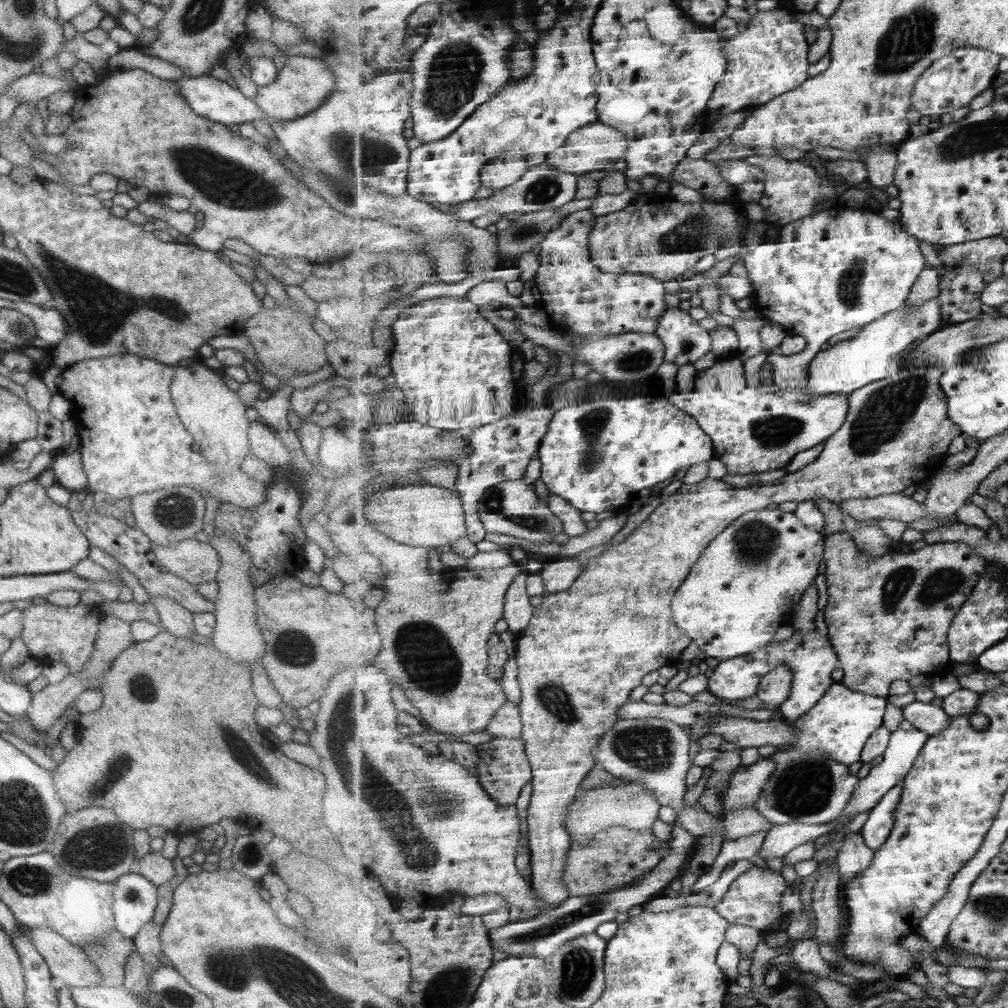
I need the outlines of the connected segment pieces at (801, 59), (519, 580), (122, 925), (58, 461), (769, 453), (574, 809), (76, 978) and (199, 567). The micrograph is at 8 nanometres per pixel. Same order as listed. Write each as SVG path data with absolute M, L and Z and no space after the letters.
M784 6L768 11L752 11L748 26L725 40L727 72L713 91L707 109L717 111L719 118L731 113L767 105L769 101L796 89L810 79L809 42L803 34L798 12Z
M521 570L521 574L513 580L506 594L504 619L508 624L507 630L516 634L528 628L535 612L531 604L531 596L527 594L527 578L529 578L529 573Z
M125 873L113 881L114 930L132 939L139 929L151 921L156 907L157 889L143 875Z
M58 450L50 464L56 484L68 492L77 493L88 488L77 450Z
M743 359L719 360L715 366L697 372L693 392L673 392L669 402L697 419L701 428L712 438L716 458L727 465L729 474L751 474L767 470L785 469L789 462L803 450L825 444L845 424L850 409L847 395L825 395L819 397L787 397L775 390L750 387L746 381Z
M627 778L616 779L619 780L617 785L605 785L584 793L580 792L575 801L571 802L566 817L566 826L571 833L572 843L589 845L587 842L589 842L589 838L593 838L593 834L613 826L649 831L659 820L659 810L663 804L655 798L655 794L653 794L653 790L649 790L649 786L643 786L643 784Z
M33 927L26 932L52 977L61 979L68 987L99 985L99 970L77 945L65 940L51 928Z
M195 536L169 545L151 543L151 552L155 554L159 565L165 567L167 574L178 576L194 585L213 581L220 567L216 550L209 543L203 543L195 539Z

